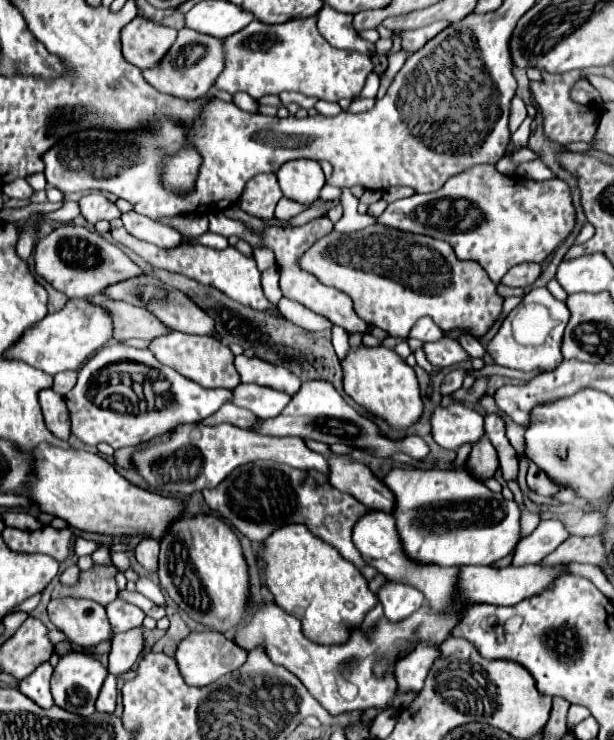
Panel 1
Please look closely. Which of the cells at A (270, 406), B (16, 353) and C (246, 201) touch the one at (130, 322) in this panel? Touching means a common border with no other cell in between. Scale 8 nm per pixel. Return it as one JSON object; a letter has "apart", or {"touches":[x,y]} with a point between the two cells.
{"A":"apart","B":{"touches":[108,312]},"C":"apart"}

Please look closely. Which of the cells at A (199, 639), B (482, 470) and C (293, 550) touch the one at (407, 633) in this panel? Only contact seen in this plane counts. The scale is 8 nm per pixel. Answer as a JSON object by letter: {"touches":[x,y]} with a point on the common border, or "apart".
{"A":{"touches":[239,644]},"B":"apart","C":{"touches":[306,635]}}

